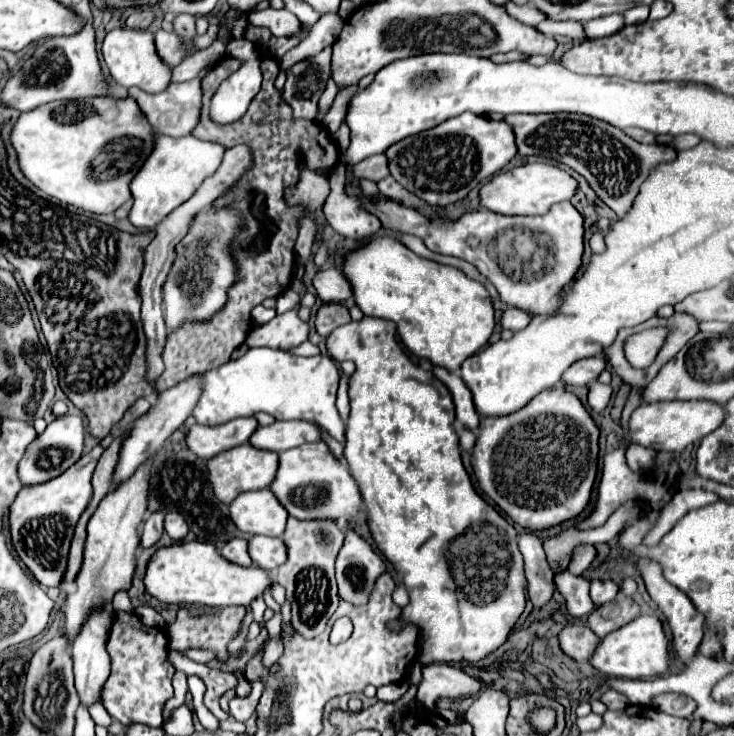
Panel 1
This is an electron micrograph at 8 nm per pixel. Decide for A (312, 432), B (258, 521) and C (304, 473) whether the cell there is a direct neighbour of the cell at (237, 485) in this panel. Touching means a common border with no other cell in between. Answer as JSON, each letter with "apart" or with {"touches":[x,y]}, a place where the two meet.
{"A":{"touches":[262,449]},"B":{"touches":[245,491]},"C":{"touches":[276,471]}}

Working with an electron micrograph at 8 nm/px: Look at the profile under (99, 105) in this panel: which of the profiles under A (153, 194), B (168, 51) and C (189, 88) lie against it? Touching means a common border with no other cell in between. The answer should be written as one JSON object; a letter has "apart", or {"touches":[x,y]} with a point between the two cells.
{"A":{"touches":[140,167]},"B":"apart","C":{"touches":[142,114]}}

